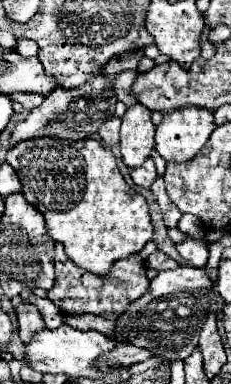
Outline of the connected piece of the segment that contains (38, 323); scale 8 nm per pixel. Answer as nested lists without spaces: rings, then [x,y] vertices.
[[[34,307],[18,309],[16,317],[18,317],[18,335],[20,335],[22,343],[28,343],[36,331],[44,329],[42,315]]]

